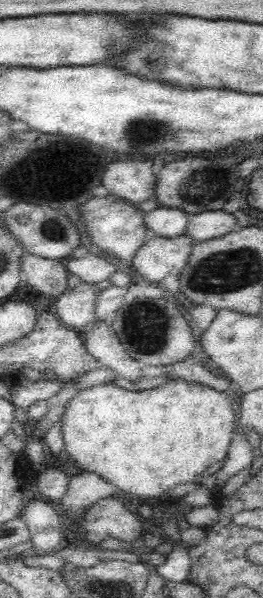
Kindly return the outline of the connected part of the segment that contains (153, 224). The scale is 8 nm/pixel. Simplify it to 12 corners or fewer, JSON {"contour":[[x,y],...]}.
{"contour":[[171,207],[145,213],[150,237],[185,235],[191,214]]}

